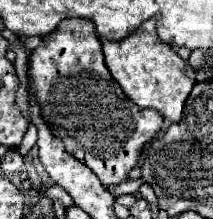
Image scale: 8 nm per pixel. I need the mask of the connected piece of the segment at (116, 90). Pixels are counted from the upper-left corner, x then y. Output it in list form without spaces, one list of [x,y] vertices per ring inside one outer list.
[[[62,21],[52,37],[44,37],[30,53],[28,79],[30,95],[36,99],[34,103],[40,107],[40,115],[52,135],[60,137],[72,157],[94,169],[104,185],[118,185],[128,179],[144,145],[164,125],[160,113],[134,105],[112,79],[92,21]]]

